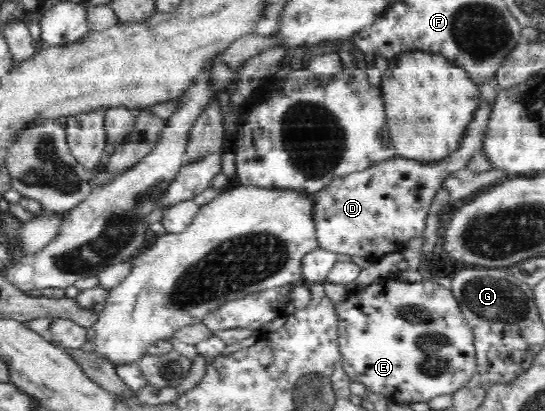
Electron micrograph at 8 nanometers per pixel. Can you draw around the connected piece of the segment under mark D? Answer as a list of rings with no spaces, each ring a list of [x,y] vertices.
[[[482,101],[460,147],[438,162],[423,164],[394,156],[366,170],[334,178],[326,189],[312,196],[318,247],[368,260],[399,256],[412,237],[423,235],[428,209],[436,193],[442,189],[444,179],[450,173],[466,168],[474,152],[481,149],[491,113],[488,104]]]

